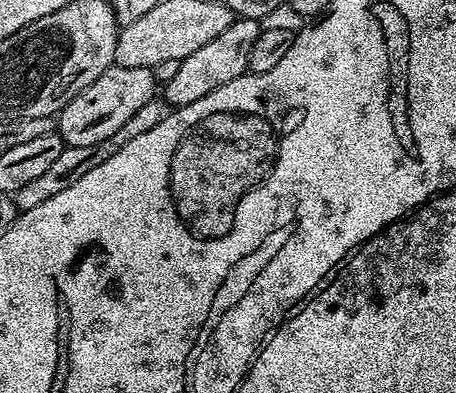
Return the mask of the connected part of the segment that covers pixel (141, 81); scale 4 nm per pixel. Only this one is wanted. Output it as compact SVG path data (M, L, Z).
M111 66L87 89L83 89L59 112L55 119L56 134L61 136L67 147L75 145L99 145L99 141L107 141L111 133L115 133L126 121L131 121L134 113L139 113L142 105L147 105L159 91L159 85L153 76L152 67L130 67Z

